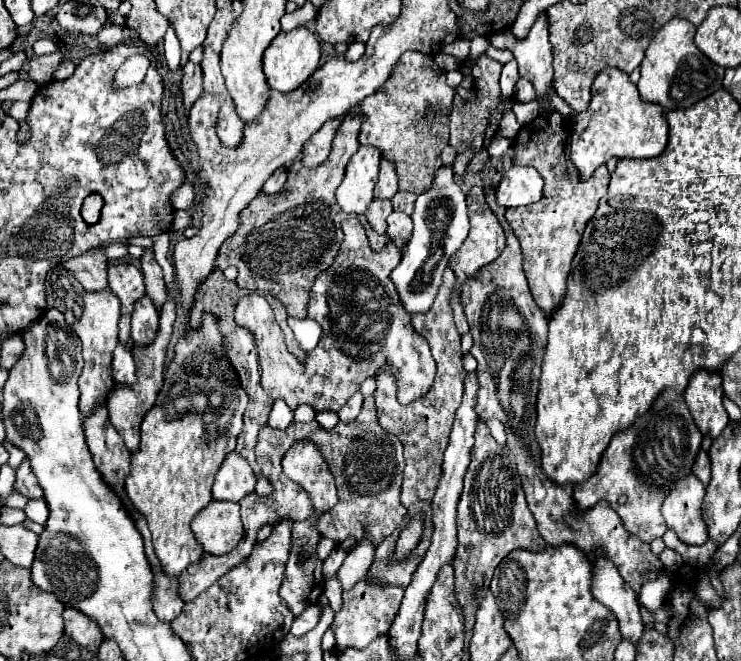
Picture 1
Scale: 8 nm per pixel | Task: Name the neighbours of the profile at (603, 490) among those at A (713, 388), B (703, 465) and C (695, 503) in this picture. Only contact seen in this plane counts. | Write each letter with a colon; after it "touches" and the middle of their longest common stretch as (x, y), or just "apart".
A: touches (692, 416)
B: touches (695, 459)
C: touches (665, 497)

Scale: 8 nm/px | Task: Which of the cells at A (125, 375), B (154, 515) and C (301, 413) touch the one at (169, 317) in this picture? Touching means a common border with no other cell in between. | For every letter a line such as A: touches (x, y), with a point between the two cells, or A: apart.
A: touches (135, 370)
B: touches (147, 411)
C: apart

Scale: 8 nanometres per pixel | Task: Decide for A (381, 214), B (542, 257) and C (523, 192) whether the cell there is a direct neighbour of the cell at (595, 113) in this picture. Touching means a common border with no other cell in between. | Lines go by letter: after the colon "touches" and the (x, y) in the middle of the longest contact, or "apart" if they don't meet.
A: apart
B: touches (579, 172)
C: apart

